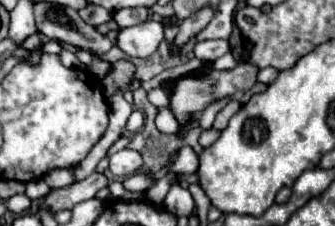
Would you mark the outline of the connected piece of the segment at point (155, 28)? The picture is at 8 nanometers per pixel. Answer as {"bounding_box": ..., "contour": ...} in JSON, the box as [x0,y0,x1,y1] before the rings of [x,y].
{"bounding_box":[117,19,163,57],"contour":[[[147,19],[139,25],[119,31],[117,47],[131,57],[149,57],[163,41],[163,23]]]}

